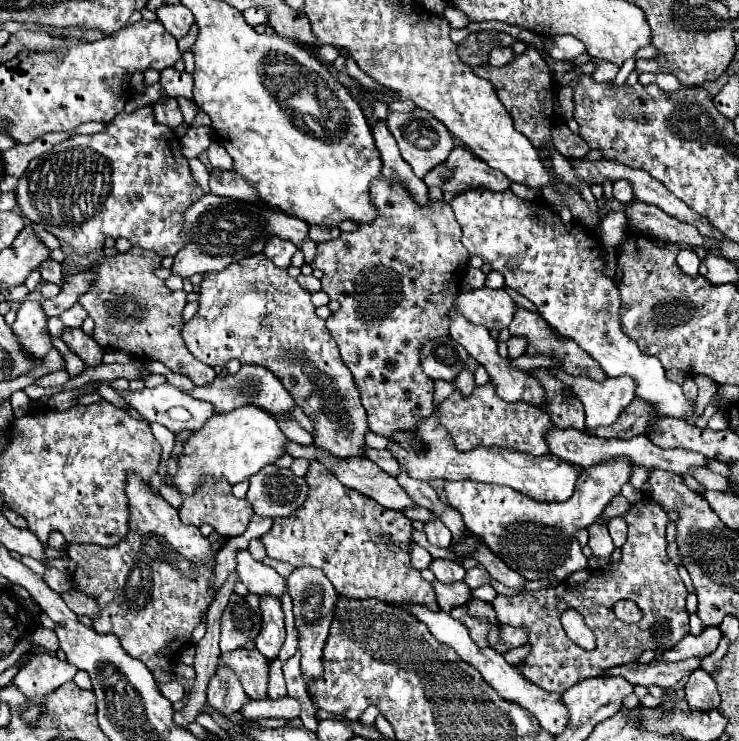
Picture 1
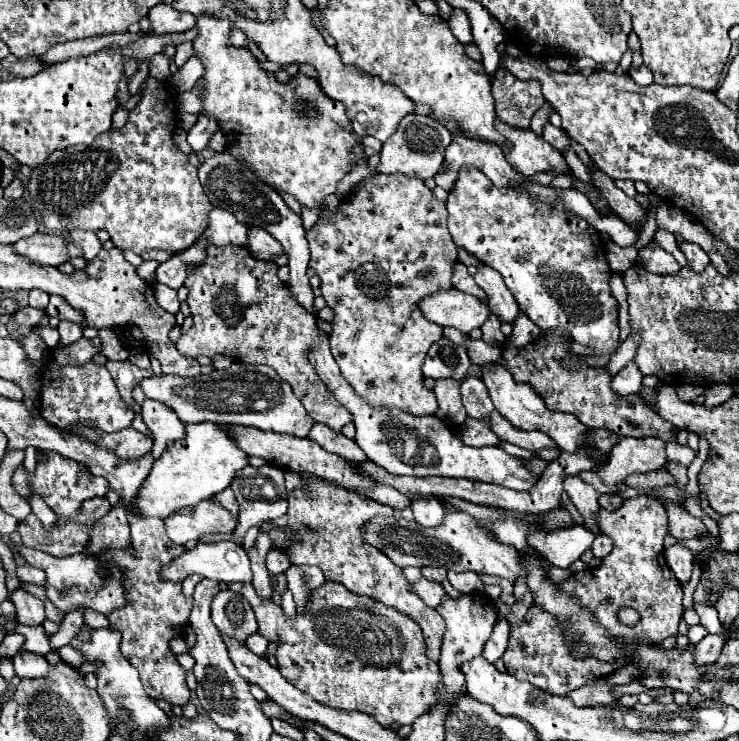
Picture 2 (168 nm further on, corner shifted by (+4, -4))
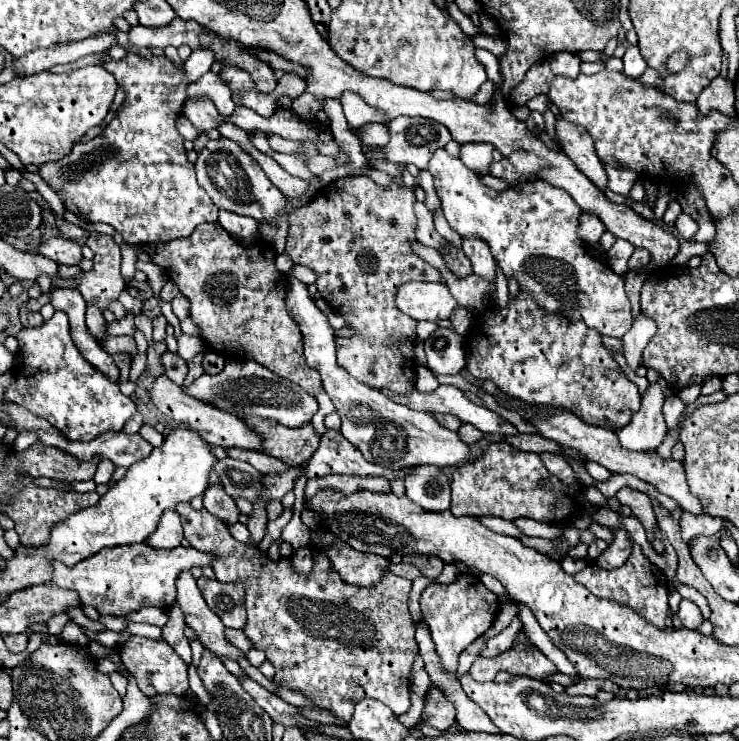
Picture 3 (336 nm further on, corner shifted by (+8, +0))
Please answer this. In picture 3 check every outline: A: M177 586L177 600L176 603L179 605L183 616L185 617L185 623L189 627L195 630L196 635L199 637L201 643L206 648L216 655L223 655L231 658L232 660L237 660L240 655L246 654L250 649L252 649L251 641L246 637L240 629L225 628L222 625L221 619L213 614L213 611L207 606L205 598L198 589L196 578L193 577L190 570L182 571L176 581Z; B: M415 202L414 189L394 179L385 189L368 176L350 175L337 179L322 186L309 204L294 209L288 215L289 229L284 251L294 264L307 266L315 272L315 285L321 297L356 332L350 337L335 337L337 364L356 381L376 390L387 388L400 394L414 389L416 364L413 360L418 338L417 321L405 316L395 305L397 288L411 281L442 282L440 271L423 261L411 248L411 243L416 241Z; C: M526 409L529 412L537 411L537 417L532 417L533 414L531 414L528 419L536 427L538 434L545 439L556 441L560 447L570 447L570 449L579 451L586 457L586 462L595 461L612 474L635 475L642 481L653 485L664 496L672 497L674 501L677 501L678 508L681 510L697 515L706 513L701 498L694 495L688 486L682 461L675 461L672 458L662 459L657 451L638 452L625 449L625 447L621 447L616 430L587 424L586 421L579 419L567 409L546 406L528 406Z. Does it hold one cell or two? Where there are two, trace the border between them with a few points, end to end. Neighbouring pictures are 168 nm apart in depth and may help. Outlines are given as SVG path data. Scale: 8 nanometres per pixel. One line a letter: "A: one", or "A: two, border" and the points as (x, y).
A: two, border (226, 628), (223, 631), (224, 638), (242, 653)
B: one
C: one

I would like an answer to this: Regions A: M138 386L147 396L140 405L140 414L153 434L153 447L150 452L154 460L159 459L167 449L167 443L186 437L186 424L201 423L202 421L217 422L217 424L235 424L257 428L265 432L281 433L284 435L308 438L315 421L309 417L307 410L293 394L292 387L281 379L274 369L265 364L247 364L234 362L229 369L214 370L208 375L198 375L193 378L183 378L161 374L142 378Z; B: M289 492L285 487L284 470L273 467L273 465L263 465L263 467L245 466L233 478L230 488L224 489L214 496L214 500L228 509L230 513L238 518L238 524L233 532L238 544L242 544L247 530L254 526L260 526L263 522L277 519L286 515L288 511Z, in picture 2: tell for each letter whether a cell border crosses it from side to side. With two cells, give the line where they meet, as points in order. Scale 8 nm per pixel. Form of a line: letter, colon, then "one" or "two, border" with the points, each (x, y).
A: two, border (147, 398), (164, 401), (186, 423)
B: two, border (231, 488), (237, 501), (238, 517)

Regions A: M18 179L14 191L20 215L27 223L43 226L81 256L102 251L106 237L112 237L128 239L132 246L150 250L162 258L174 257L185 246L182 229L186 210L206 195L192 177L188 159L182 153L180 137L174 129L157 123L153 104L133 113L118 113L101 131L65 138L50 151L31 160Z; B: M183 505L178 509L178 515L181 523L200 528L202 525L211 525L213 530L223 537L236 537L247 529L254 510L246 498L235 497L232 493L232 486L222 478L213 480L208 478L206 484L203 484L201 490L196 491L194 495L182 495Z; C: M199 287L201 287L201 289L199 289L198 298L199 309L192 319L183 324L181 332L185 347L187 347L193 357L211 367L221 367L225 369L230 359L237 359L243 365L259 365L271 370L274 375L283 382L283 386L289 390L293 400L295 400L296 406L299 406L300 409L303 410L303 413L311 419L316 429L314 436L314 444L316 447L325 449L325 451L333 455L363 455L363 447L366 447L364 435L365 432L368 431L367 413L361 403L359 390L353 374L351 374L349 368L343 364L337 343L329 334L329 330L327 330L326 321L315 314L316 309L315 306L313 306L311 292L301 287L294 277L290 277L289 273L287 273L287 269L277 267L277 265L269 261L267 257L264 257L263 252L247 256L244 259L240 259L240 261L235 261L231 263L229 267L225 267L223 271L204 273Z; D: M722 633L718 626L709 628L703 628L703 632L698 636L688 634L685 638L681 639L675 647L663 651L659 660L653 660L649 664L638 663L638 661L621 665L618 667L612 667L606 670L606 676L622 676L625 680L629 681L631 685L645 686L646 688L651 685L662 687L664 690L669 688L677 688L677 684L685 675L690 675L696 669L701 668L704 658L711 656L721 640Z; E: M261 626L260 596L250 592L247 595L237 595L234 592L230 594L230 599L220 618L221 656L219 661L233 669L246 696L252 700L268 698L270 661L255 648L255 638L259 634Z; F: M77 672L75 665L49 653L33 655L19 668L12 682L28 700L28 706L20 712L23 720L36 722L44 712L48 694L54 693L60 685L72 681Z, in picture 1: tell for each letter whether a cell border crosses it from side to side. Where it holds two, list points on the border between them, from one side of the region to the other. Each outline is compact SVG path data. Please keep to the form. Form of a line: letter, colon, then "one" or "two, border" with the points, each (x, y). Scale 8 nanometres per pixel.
A: one
B: one
C: one
D: two, border (703, 658), (695, 655), (676, 661), (659, 660)
E: two, border (255, 649), (235, 648), (221, 654)
F: one

